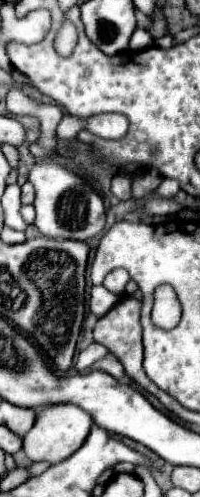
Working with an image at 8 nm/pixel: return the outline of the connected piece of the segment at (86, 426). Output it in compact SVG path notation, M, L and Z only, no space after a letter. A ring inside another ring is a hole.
M47 405L45 409L39 409L33 429L23 437L23 451L31 461L49 461L51 465L59 463L61 459L67 459L81 447L91 427L93 427L93 417L89 417L89 413L85 413L81 407Z

